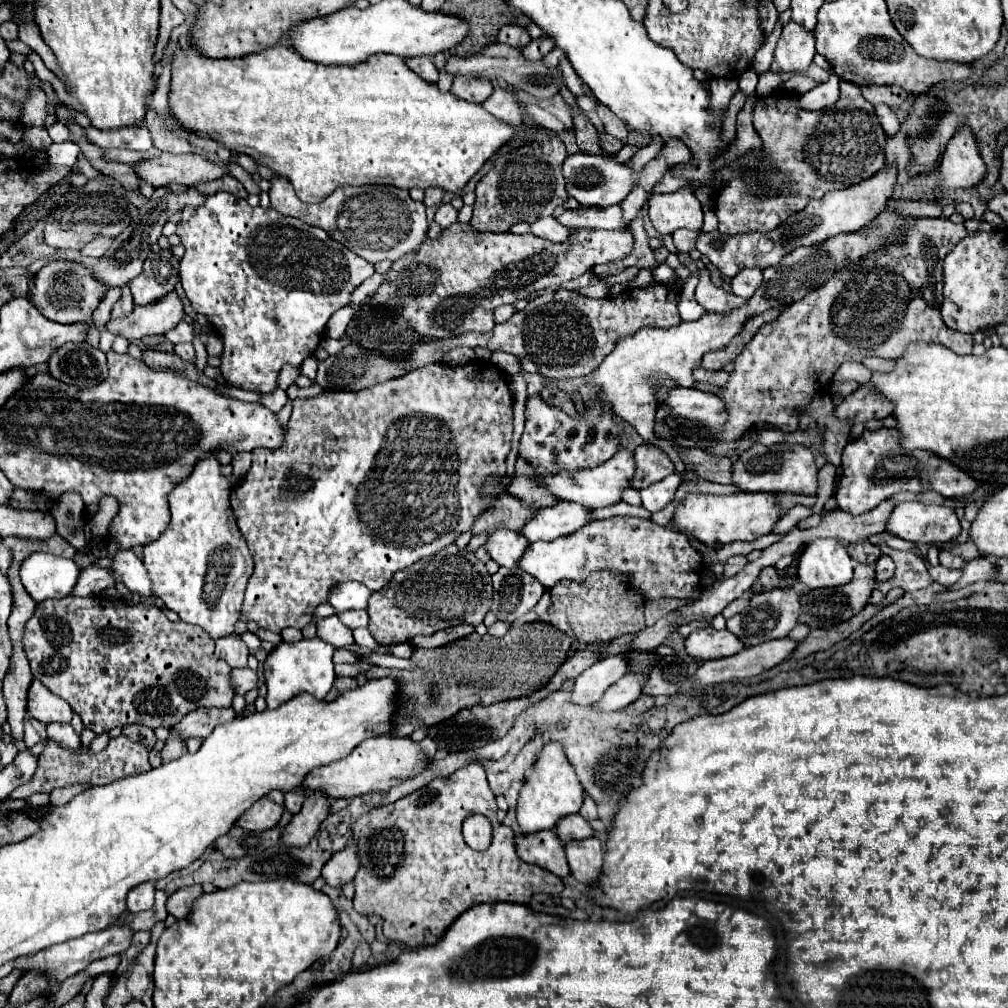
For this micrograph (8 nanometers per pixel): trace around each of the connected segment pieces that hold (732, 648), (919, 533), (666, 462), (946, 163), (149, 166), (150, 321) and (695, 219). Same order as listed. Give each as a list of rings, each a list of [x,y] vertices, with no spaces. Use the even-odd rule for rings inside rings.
[[[713,627],[693,631],[687,637],[685,647],[687,647],[687,653],[691,657],[703,659],[703,661],[707,661],[707,659],[723,659],[723,657],[735,655],[741,649],[745,649],[745,645],[733,633],[729,633],[727,629],[717,631]]]
[[[899,503],[887,521],[887,531],[913,543],[947,543],[961,533],[951,507],[925,503]]]
[[[643,443],[635,449],[635,461],[637,461],[637,473],[635,479],[631,481],[631,487],[637,491],[665,479],[675,471],[675,465],[669,459],[669,455],[651,443]]]
[[[961,125],[943,153],[939,187],[935,193],[941,199],[947,189],[977,187],[981,183],[981,177],[985,177],[985,163],[981,161],[977,139],[973,137],[971,129],[965,129],[965,125]]]
[[[161,153],[159,157],[137,165],[135,173],[153,187],[163,187],[167,183],[181,183],[185,187],[195,187],[205,181],[221,179],[229,171],[203,155]]]
[[[177,291],[159,297],[153,305],[135,307],[129,317],[109,319],[107,329],[113,335],[121,335],[127,339],[141,339],[145,335],[165,335],[169,329],[179,325],[185,317],[183,299]]]
[[[681,187],[667,195],[651,195],[649,217],[659,233],[673,233],[677,229],[699,231],[703,225],[703,211],[693,195],[693,187]]]

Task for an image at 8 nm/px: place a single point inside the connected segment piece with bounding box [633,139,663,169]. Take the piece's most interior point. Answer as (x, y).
(645, 155)

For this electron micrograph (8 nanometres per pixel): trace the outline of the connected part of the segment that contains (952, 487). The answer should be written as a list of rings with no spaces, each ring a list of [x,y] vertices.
[[[877,429],[863,431],[859,439],[847,443],[843,451],[843,477],[837,485],[835,499],[841,511],[851,515],[867,513],[875,509],[881,501],[893,497],[899,491],[937,491],[945,497],[963,497],[977,489],[977,481],[969,477],[963,469],[957,469],[951,461],[937,457],[927,451],[905,451],[901,449],[901,433],[897,429]]]

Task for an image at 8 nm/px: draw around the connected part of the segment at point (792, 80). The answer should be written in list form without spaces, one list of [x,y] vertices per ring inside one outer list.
[[[793,73],[793,75],[789,75],[789,79],[785,81],[785,87],[787,87],[789,91],[795,91],[795,93],[803,95],[803,93],[811,91],[817,83],[819,83],[819,81],[813,79],[813,77],[807,77],[807,75],[801,75],[801,73]]]

